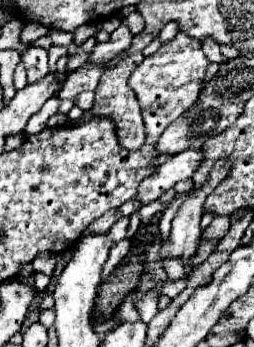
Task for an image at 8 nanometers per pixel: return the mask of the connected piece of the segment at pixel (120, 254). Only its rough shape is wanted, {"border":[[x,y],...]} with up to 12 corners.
{"border":[[125,238],[111,248],[109,260],[101,270],[102,278],[107,278],[131,248]]}

